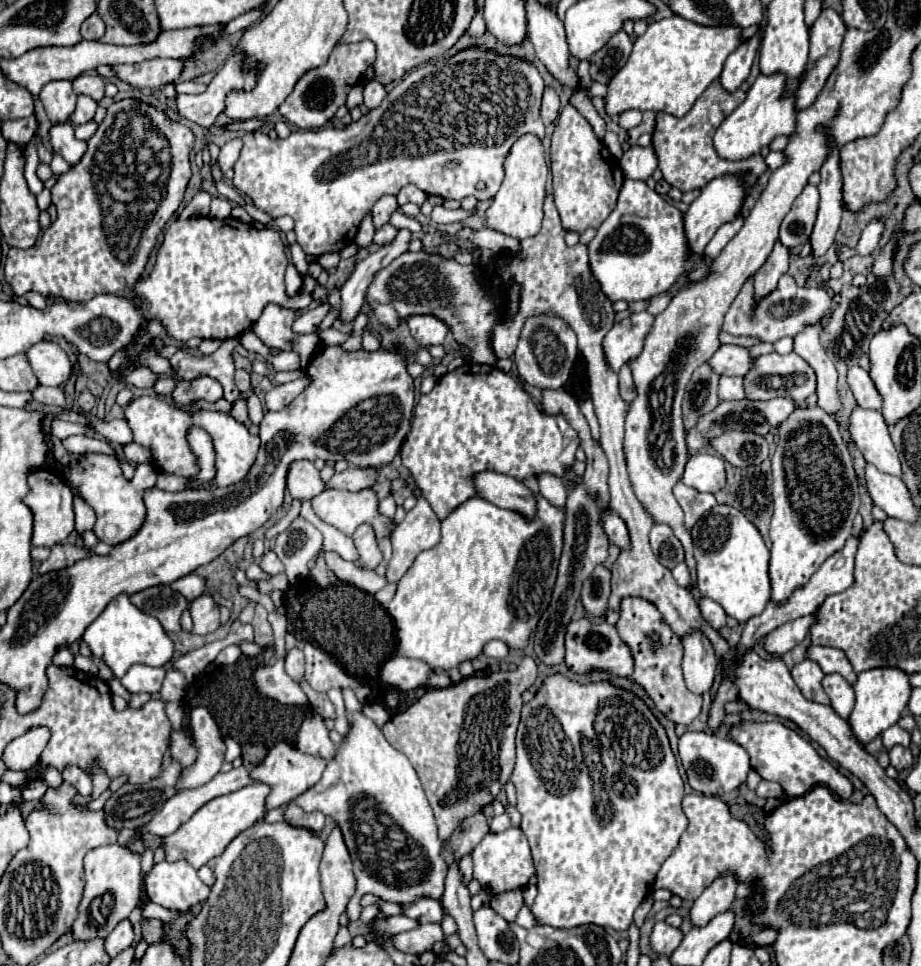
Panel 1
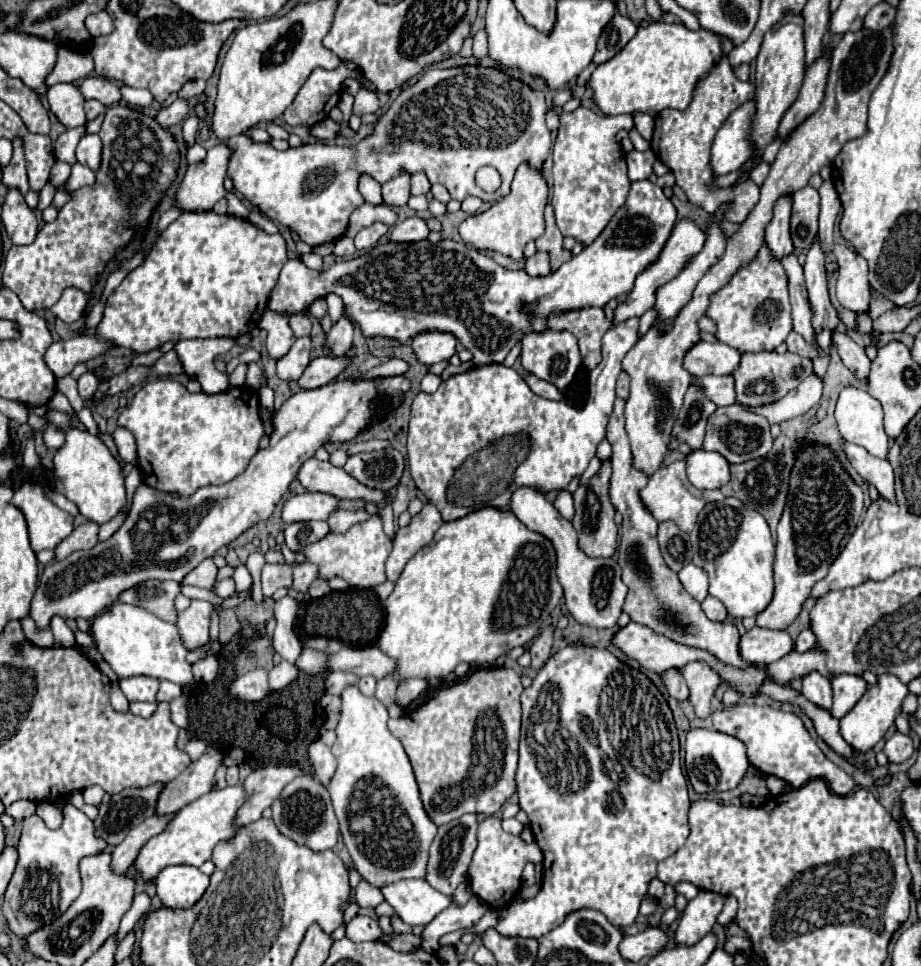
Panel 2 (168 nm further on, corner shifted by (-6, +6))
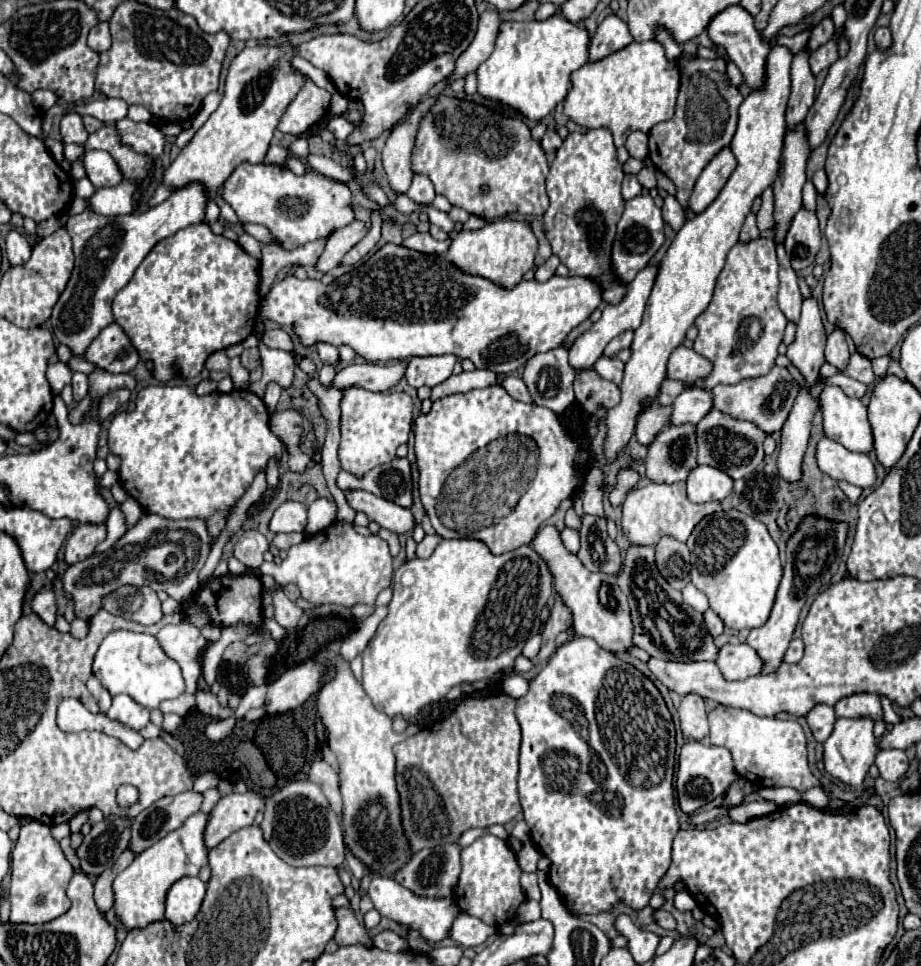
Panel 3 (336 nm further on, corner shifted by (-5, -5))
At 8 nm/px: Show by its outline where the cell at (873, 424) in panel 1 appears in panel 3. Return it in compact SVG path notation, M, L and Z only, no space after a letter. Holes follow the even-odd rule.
M826 385L820 391L820 409L826 437L856 453L872 451L872 427L860 399L844 395L840 387Z

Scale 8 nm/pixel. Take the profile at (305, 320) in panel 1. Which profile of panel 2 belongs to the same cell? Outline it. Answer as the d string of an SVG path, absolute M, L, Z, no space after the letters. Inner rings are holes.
M293 314L289 318L289 326L295 336L309 336L311 332L311 318L307 314Z

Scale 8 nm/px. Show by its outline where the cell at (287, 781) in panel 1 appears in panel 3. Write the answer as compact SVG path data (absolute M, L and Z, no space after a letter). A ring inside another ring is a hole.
M246 791L244 795L230 793L222 797L208 815L208 823L204 829L204 845L206 849L216 847L228 835L242 827L250 827L258 811L264 809L266 799L258 793Z

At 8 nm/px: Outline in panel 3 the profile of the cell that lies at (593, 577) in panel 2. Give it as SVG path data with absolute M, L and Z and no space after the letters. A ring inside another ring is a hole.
M556 527L540 529L538 535L532 541L532 547L540 557L546 559L546 563L548 563L552 575L554 575L556 593L560 593L566 607L574 613L574 631L576 631L576 635L592 637L602 649L612 651L612 653L626 653L630 647L634 647L628 599L620 591L620 587L616 585L614 575L590 573L578 561L576 555L566 551ZM612 601L614 601L614 605L612 605Z

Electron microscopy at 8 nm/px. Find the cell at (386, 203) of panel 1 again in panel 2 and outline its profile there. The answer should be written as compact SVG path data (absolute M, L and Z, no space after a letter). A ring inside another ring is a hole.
M399 174L397 178L383 184L383 202L387 206L403 206L409 200L409 174Z

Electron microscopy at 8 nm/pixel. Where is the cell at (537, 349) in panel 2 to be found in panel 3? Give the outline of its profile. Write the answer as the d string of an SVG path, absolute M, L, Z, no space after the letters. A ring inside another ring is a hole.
M562 347L550 349L546 353L538 353L534 355L526 367L524 367L524 383L532 395L532 403L546 407L550 411L554 411L556 415L560 415L566 407L570 407L570 403L574 401L574 391L572 391L572 383L574 383L576 371L568 365L568 353Z

